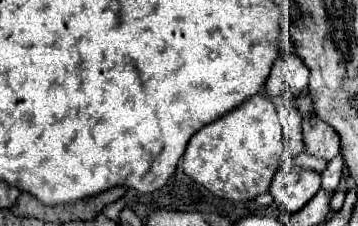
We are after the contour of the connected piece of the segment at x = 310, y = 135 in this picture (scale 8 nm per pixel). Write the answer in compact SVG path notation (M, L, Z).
M318 116L305 119L302 122L303 144L305 152L331 160L337 156L341 144L339 144L339 134L330 126L323 122Z

